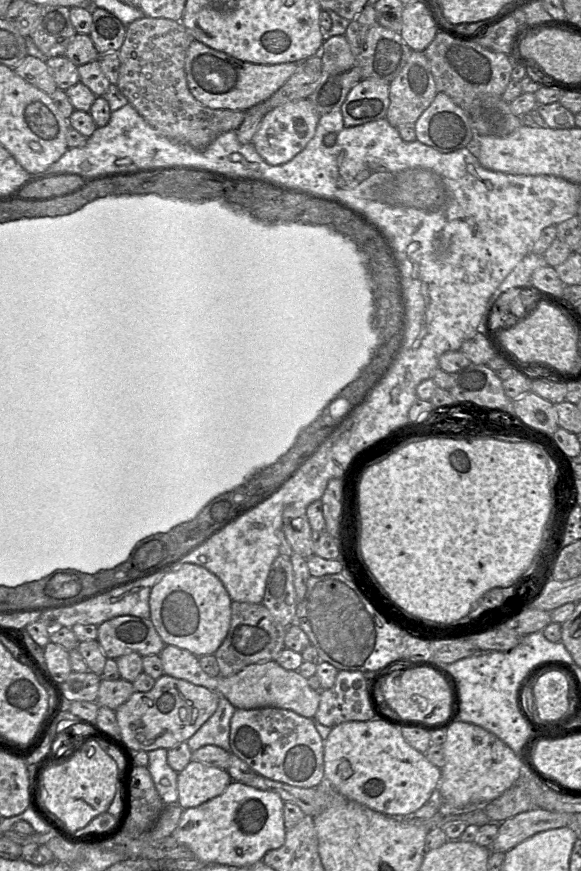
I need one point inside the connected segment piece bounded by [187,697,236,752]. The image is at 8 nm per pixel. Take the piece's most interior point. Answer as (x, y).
(215, 731)

